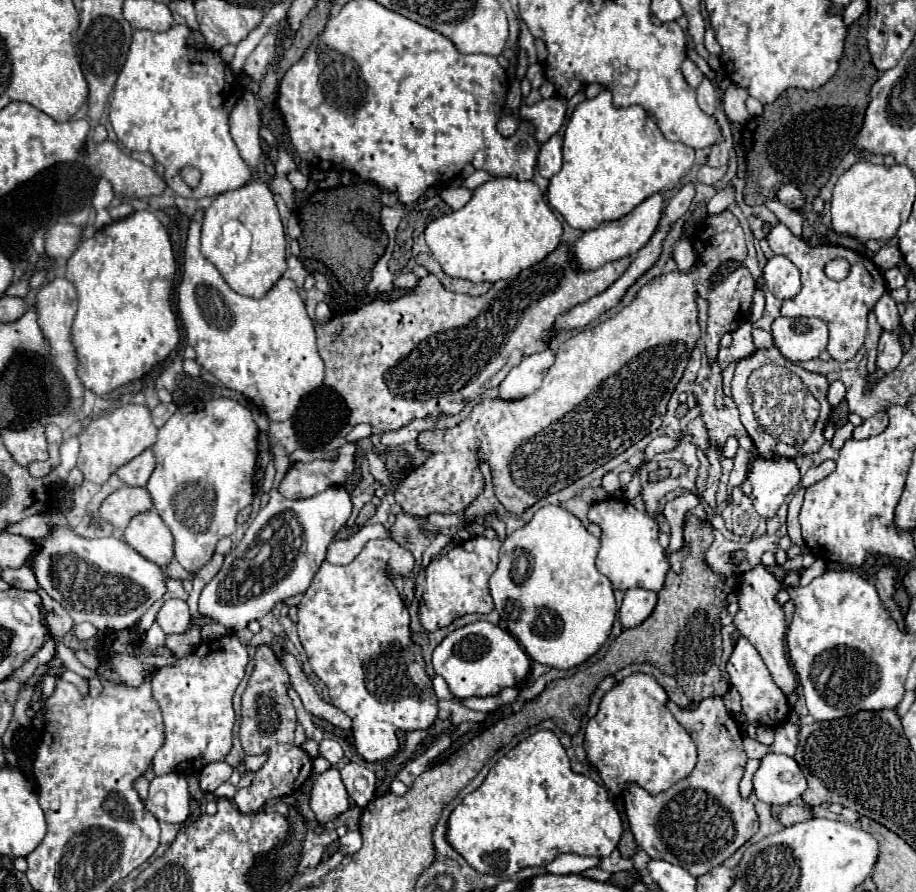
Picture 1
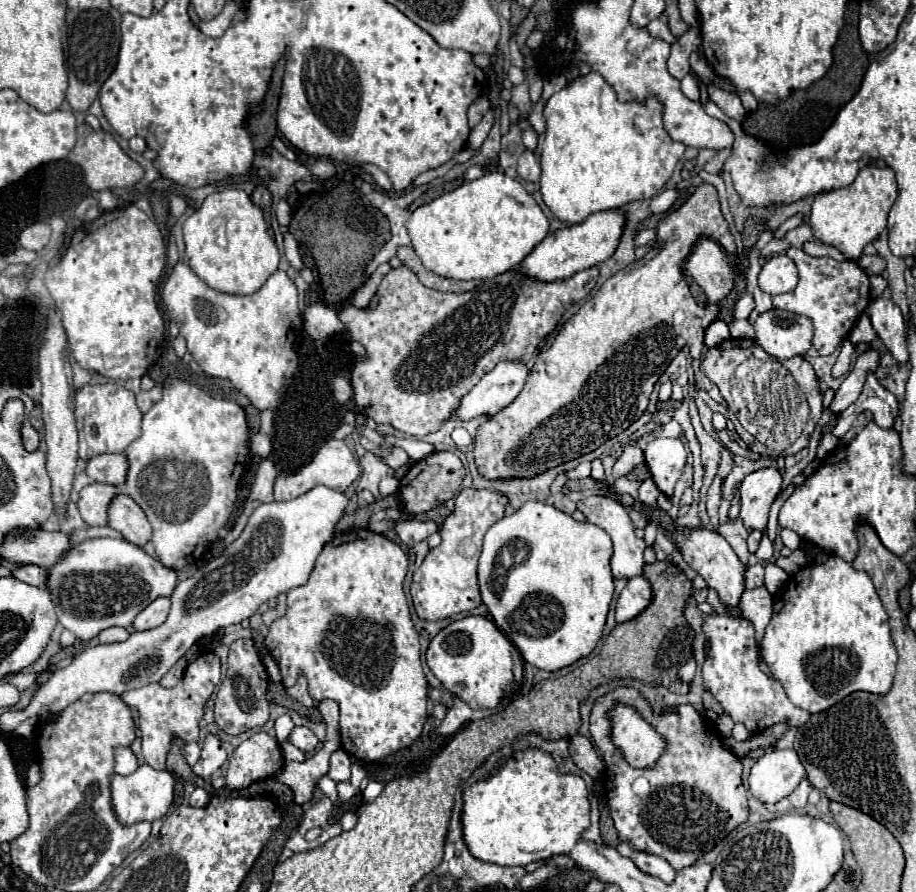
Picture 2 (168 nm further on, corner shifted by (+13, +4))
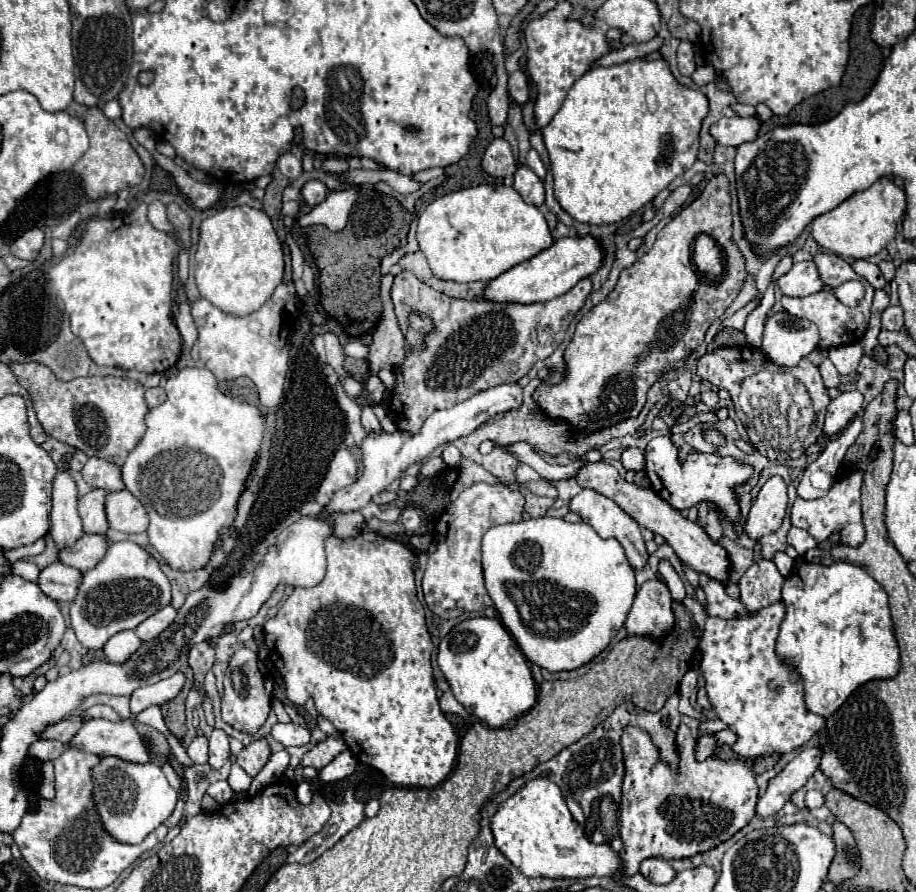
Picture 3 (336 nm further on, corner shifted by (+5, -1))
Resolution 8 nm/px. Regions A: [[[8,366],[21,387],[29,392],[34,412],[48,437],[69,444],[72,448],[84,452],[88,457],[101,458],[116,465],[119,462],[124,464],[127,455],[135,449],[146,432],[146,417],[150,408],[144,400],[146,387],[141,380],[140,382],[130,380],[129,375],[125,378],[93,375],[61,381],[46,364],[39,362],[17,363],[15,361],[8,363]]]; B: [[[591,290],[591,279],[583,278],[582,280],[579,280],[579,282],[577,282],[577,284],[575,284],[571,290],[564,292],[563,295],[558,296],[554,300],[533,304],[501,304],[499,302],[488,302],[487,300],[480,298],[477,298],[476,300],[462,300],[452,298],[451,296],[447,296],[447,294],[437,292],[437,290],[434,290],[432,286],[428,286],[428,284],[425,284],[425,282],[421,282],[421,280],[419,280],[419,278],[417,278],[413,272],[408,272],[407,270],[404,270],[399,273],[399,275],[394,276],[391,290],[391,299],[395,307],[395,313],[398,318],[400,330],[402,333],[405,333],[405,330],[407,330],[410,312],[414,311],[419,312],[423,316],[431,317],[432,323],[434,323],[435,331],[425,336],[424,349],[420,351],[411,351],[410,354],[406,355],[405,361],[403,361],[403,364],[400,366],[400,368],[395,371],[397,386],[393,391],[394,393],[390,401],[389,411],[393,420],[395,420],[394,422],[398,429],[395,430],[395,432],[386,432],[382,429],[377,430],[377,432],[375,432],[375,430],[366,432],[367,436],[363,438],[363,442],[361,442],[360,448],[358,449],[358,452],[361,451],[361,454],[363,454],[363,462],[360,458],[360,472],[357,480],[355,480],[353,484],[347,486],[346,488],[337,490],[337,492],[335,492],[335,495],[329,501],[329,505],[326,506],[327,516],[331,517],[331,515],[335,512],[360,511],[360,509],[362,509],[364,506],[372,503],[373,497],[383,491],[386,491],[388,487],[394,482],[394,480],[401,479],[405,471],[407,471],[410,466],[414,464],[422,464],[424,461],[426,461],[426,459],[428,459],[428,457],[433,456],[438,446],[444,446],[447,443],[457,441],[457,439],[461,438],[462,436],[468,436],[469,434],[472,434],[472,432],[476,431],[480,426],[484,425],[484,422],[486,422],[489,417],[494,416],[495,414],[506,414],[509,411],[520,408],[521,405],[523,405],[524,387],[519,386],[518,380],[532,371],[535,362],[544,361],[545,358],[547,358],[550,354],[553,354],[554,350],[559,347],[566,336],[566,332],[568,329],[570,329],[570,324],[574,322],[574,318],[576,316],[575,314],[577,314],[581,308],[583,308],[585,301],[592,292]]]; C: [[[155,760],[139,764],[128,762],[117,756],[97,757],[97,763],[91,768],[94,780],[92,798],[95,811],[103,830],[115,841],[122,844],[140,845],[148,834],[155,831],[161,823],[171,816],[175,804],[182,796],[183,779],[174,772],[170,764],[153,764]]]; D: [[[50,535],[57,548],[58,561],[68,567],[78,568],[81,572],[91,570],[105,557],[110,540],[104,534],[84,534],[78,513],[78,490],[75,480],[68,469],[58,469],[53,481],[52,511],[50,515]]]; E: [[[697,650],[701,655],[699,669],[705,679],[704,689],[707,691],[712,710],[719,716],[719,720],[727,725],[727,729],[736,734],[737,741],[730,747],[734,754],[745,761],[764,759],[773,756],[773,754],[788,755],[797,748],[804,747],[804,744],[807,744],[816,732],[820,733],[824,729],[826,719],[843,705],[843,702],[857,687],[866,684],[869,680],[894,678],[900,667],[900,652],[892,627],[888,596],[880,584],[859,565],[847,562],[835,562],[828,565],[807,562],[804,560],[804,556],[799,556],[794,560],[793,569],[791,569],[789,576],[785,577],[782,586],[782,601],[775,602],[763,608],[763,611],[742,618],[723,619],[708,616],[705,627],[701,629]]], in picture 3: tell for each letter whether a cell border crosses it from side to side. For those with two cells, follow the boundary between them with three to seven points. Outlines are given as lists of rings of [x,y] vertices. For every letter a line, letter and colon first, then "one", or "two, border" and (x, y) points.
A: one
B: two, border (517, 383), (500, 383), (483, 389), (448, 408), (435, 409), (414, 433), (397, 429)
C: two, border (162, 764), (161, 770), (166, 780), (179, 792)
D: two, border (84, 534), (71, 544), (58, 553)
E: two, border (782, 600), (785, 610), (779, 624), (775, 650), (802, 677), (805, 705), (826, 718)

